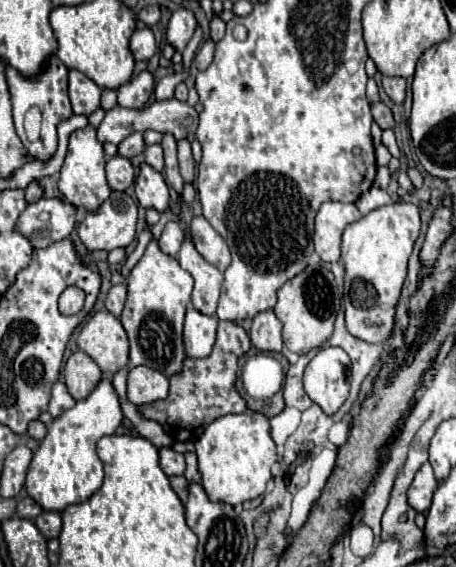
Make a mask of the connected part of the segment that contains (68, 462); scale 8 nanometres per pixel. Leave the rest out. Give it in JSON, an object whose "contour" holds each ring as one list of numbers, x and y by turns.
{"contour":[[104,378,98,388,86,398,76,402,74,408,66,410,58,416,50,428,46,438,42,440,38,452,32,458,28,476,26,476,26,492,34,502,38,502,44,510,62,512,70,504,86,502,90,494,94,494,104,478,100,476,98,456,96,456,96,442,102,436,114,434,122,422,122,410,114,386,108,378]]}

